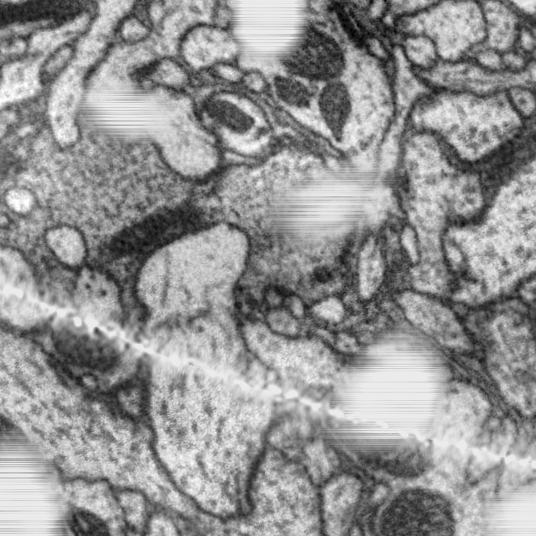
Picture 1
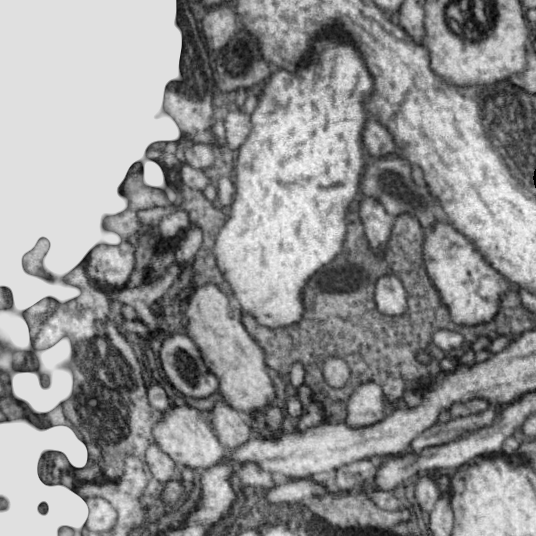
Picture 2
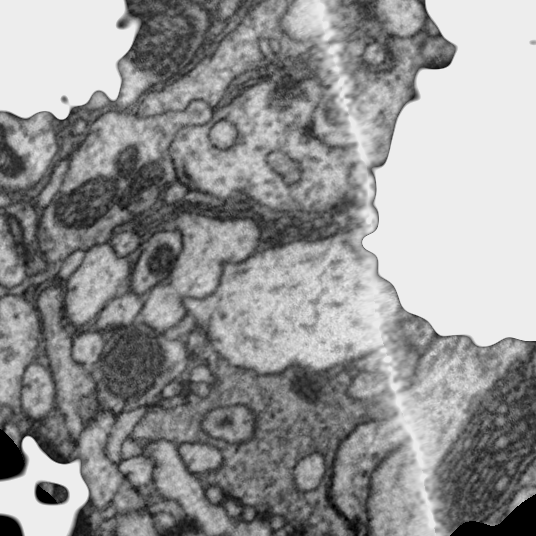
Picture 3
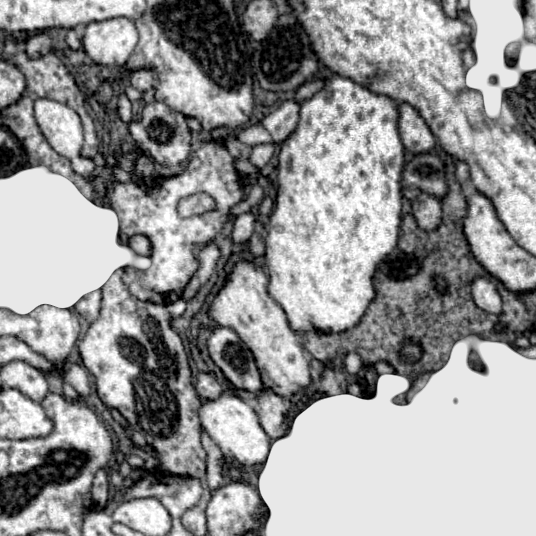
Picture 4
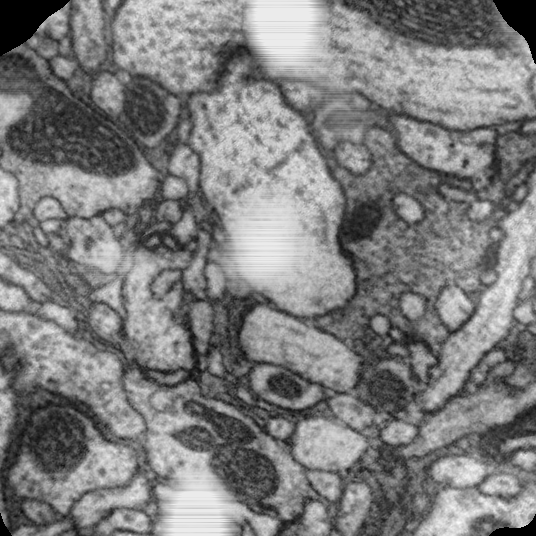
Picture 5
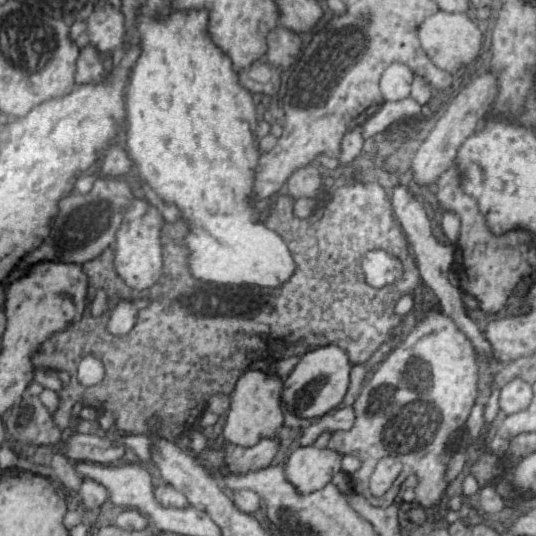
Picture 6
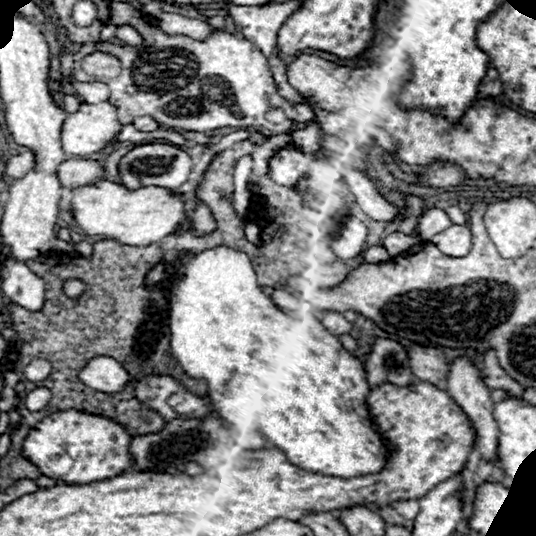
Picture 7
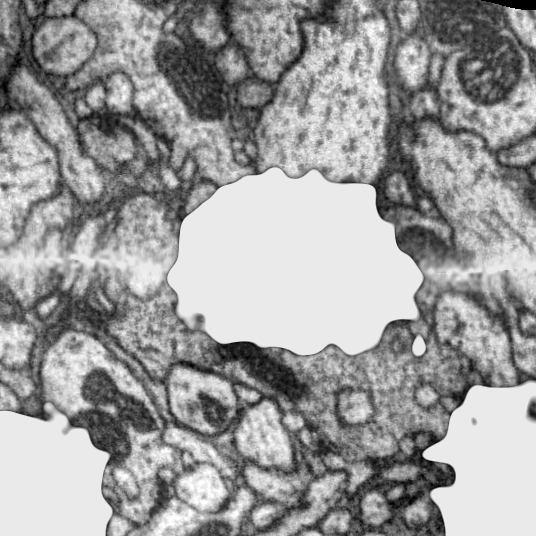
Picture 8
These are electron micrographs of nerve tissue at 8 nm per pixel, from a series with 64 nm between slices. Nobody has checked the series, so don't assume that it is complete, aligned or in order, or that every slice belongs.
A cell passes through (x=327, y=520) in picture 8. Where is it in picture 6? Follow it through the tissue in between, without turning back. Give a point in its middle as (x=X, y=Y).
(x=164, y=494)

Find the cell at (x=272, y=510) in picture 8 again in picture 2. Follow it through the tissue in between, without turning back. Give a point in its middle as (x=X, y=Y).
(x=251, y=474)

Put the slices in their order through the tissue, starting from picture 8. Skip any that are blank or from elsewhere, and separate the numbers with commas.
8, 6, 1, 7, 2, 5, 4, 3

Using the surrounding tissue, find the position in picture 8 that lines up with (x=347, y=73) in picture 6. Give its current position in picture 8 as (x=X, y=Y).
(x=167, y=83)

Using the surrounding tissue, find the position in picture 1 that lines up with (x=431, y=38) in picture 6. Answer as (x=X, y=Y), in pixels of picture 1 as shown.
(x=444, y=419)

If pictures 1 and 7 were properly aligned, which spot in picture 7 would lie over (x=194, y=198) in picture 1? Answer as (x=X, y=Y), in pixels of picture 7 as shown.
(x=169, y=254)

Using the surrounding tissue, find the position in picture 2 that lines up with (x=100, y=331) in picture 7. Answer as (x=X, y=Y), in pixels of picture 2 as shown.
(x=356, y=324)

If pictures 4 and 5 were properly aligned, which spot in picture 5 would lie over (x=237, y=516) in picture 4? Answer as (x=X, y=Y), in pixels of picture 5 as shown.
(x=371, y=513)

